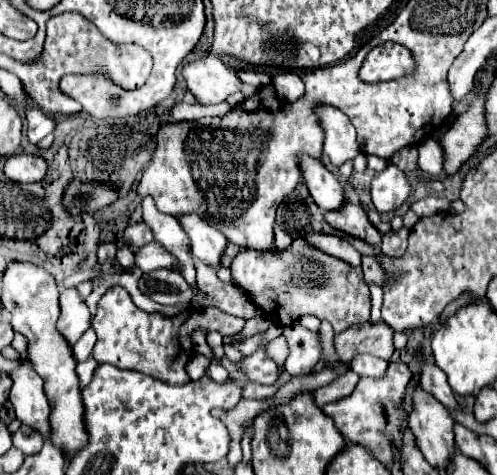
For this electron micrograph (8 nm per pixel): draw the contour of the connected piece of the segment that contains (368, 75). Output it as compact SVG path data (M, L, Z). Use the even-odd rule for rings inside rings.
M384 42L368 52L360 68L360 80L366 84L396 80L416 72L416 62L406 46Z

